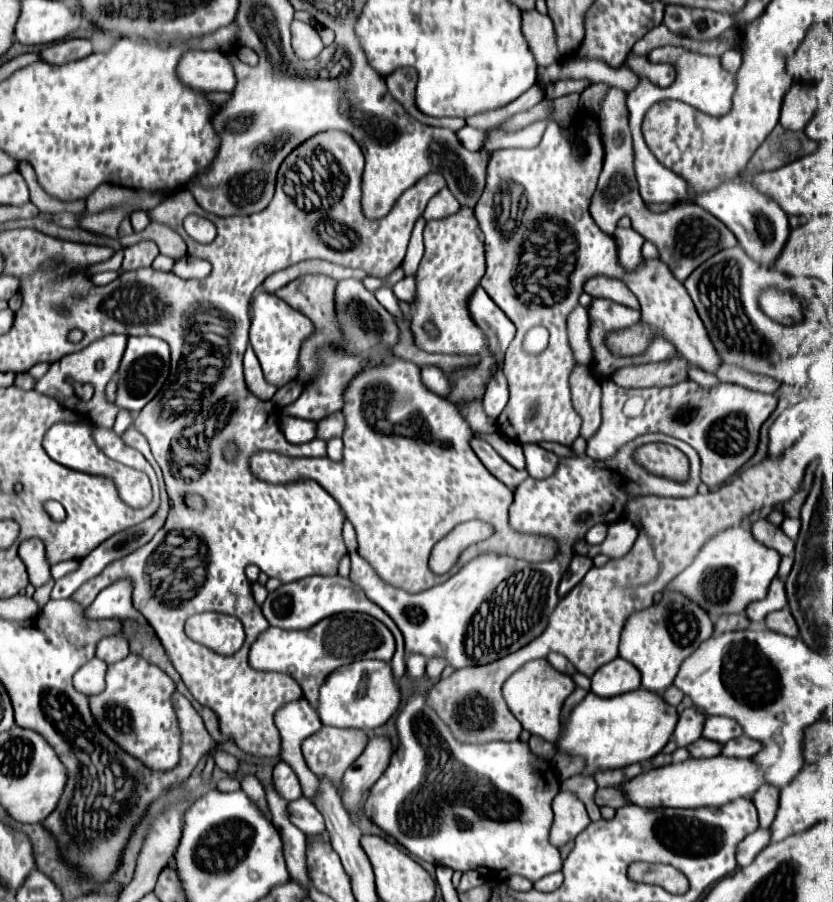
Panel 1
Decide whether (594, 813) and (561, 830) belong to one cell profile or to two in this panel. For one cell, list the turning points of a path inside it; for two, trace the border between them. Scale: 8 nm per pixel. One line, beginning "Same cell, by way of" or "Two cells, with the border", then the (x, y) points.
Two cells, with the border (561, 789), (571, 790), (572, 792), (575, 792), (578, 795), (578, 798), (582, 800), (584, 806), (586, 807), (591, 822)

